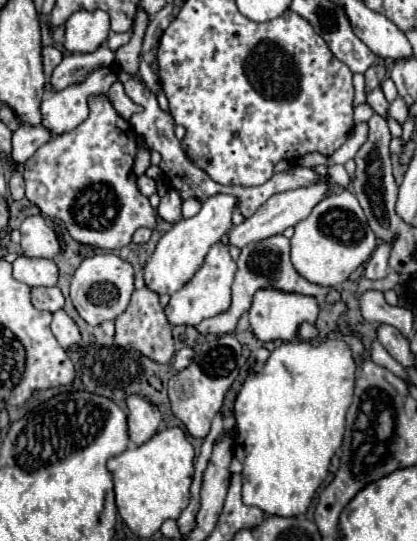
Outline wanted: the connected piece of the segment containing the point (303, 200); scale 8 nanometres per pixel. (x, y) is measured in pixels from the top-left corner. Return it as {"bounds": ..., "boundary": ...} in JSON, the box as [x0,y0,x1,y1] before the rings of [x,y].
{"bounds":[227,182,329,248],"boundary":[[[321,182],[321,184],[313,184],[313,186],[305,186],[305,188],[297,188],[297,190],[289,190],[289,192],[277,194],[277,196],[271,196],[251,218],[247,218],[243,224],[233,226],[229,230],[227,244],[229,246],[237,246],[237,248],[245,248],[251,242],[257,242],[257,240],[281,234],[285,228],[295,226],[297,222],[307,218],[311,214],[313,206],[323,200],[327,190],[329,190],[329,182]]]}

